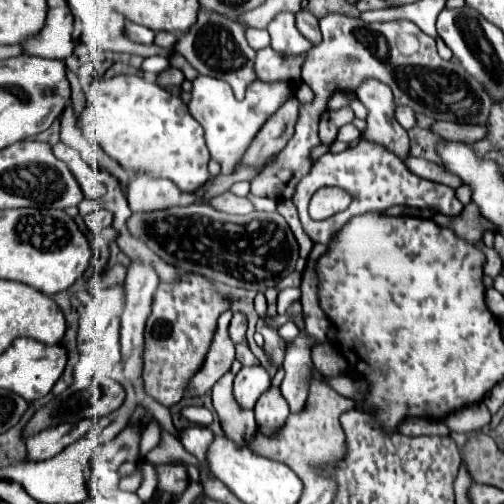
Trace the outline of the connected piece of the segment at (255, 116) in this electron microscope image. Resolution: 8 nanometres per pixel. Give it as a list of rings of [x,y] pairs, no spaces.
[[[197,76],[193,80],[191,100],[187,104],[189,114],[197,118],[199,124],[205,124],[205,132],[209,134],[209,154],[215,162],[221,164],[221,174],[233,173],[235,162],[241,158],[241,152],[249,146],[257,130],[265,124],[265,120],[283,106],[287,100],[287,94],[291,90],[289,82],[253,82],[247,88],[247,94],[243,100],[237,100],[229,88],[229,84],[211,78],[211,76]]]

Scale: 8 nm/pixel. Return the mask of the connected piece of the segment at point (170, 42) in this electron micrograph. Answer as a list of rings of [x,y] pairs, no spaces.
[[[157,32],[155,36],[155,44],[161,48],[173,48],[177,42],[177,34],[173,32]]]

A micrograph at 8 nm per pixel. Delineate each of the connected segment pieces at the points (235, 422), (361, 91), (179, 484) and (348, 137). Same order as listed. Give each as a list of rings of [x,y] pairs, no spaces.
[[[227,372],[221,382],[213,386],[213,406],[219,414],[221,428],[225,436],[235,440],[237,444],[251,446],[251,440],[255,440],[255,418],[253,412],[243,412],[235,398],[233,398],[233,374]]]
[[[365,78],[365,82],[361,82],[355,94],[369,110],[367,130],[363,132],[365,140],[377,142],[389,148],[401,160],[405,160],[409,156],[409,138],[407,130],[395,118],[395,102],[391,88],[383,82],[377,82],[375,78]]]
[[[159,466],[157,476],[159,476],[159,488],[173,494],[181,494],[189,486],[185,466]]]
[[[347,124],[347,126],[339,128],[337,138],[339,138],[341,142],[353,142],[353,140],[357,140],[357,138],[359,138],[359,134],[361,134],[361,132],[359,132],[353,124]]]

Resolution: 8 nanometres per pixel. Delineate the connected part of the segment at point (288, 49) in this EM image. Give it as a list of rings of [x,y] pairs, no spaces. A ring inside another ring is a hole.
[[[279,12],[267,30],[271,34],[271,48],[277,52],[303,54],[313,48],[313,44],[297,30],[293,12]]]

